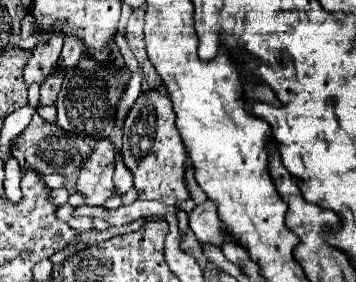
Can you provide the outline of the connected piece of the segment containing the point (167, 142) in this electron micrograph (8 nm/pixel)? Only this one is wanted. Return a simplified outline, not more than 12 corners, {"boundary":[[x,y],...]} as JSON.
{"boundary":[[140,94],[122,162],[138,200],[182,204],[186,148],[168,96]]}

